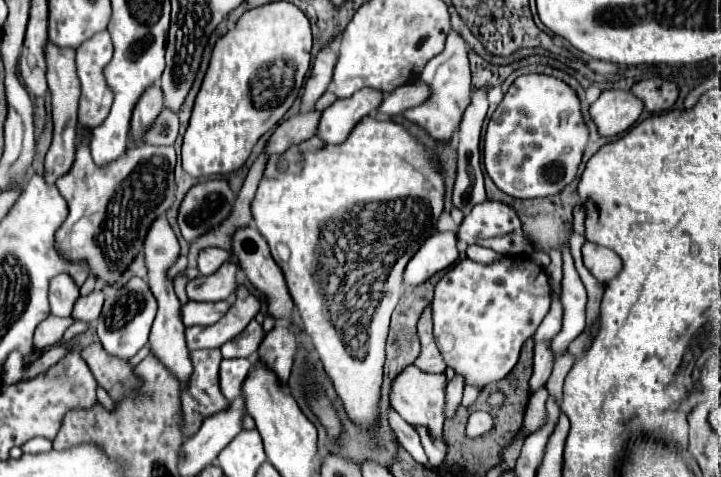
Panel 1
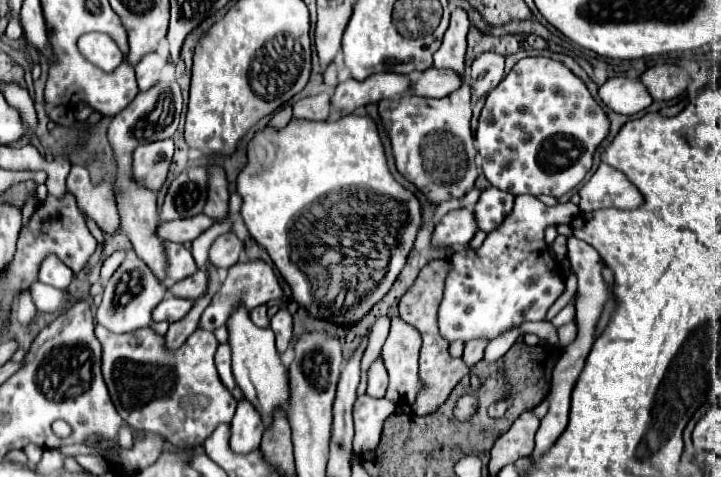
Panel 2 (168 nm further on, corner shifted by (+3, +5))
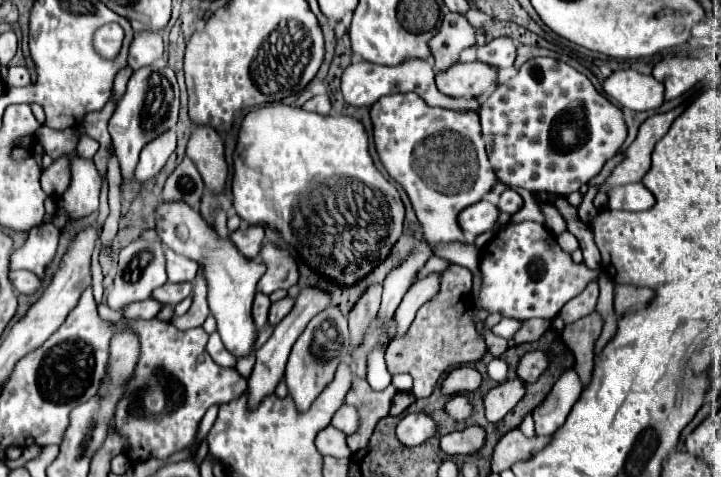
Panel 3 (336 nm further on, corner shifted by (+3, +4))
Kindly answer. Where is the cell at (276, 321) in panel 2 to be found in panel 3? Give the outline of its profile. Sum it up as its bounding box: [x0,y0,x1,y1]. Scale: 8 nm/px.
[269,296,295,328]

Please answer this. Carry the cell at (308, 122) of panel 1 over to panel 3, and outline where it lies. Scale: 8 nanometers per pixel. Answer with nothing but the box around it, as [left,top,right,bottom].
[303,94,329,114]

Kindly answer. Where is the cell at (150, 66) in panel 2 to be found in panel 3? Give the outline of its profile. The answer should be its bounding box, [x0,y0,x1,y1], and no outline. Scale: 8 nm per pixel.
[129,34,163,70]

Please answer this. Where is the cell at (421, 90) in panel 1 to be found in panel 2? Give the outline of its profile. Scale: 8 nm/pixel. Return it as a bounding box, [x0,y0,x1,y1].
[411,69,461,97]

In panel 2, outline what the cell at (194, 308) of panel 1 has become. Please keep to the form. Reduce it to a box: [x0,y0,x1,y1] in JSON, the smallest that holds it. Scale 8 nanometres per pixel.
[151,297,193,321]

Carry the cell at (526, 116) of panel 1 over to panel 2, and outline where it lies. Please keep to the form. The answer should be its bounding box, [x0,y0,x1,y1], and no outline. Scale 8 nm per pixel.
[475,57,609,199]

